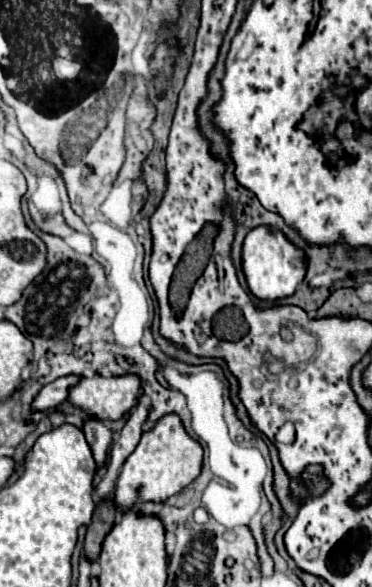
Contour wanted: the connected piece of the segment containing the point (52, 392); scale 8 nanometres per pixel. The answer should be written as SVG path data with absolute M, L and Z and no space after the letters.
M64 376L64 378L56 378L54 382L46 384L34 398L32 402L32 410L34 412L48 412L54 406L58 406L60 402L66 400L68 396L68 388L74 386L80 380L80 376Z

